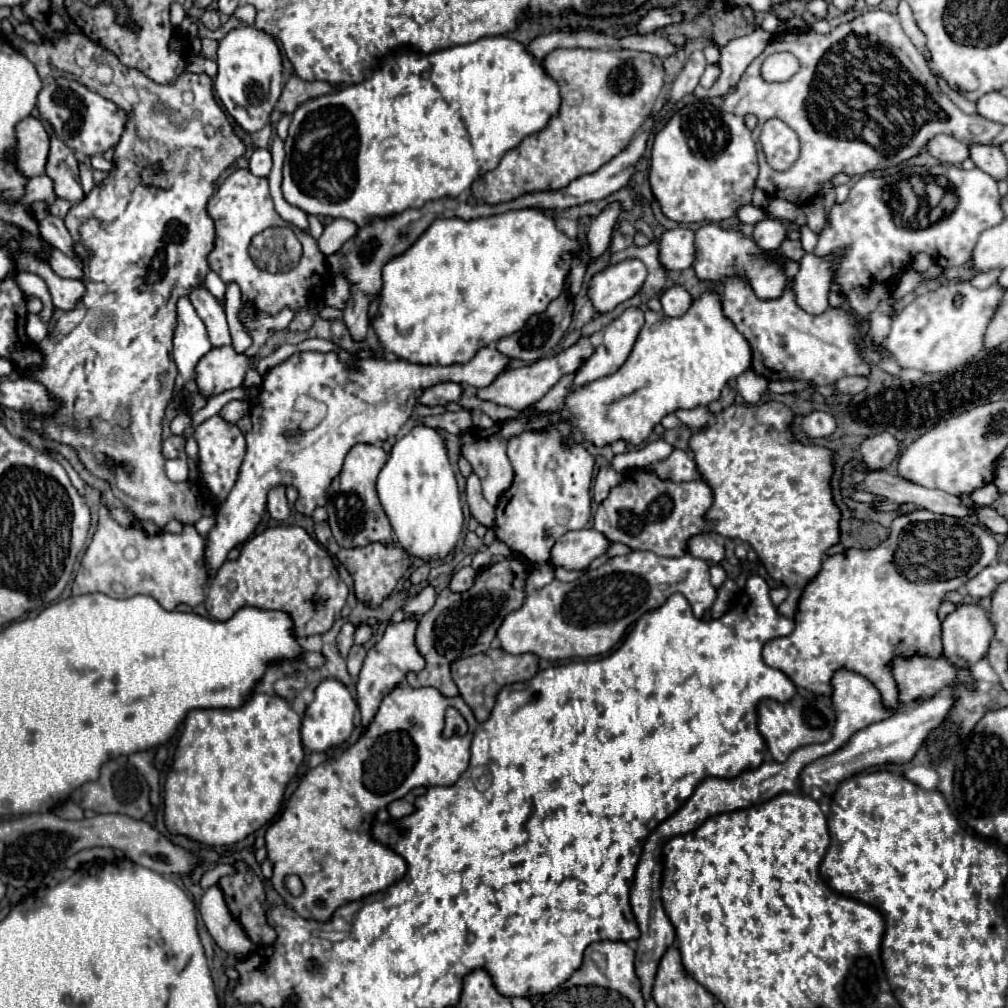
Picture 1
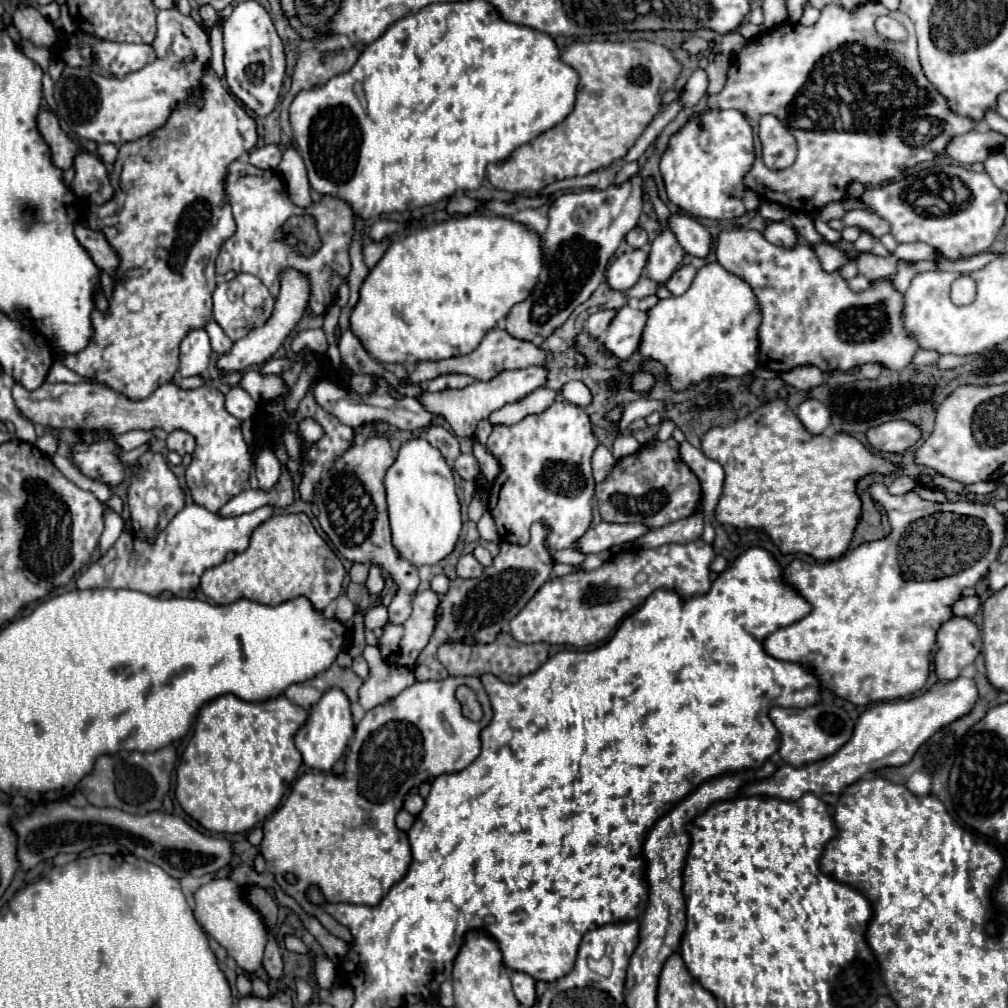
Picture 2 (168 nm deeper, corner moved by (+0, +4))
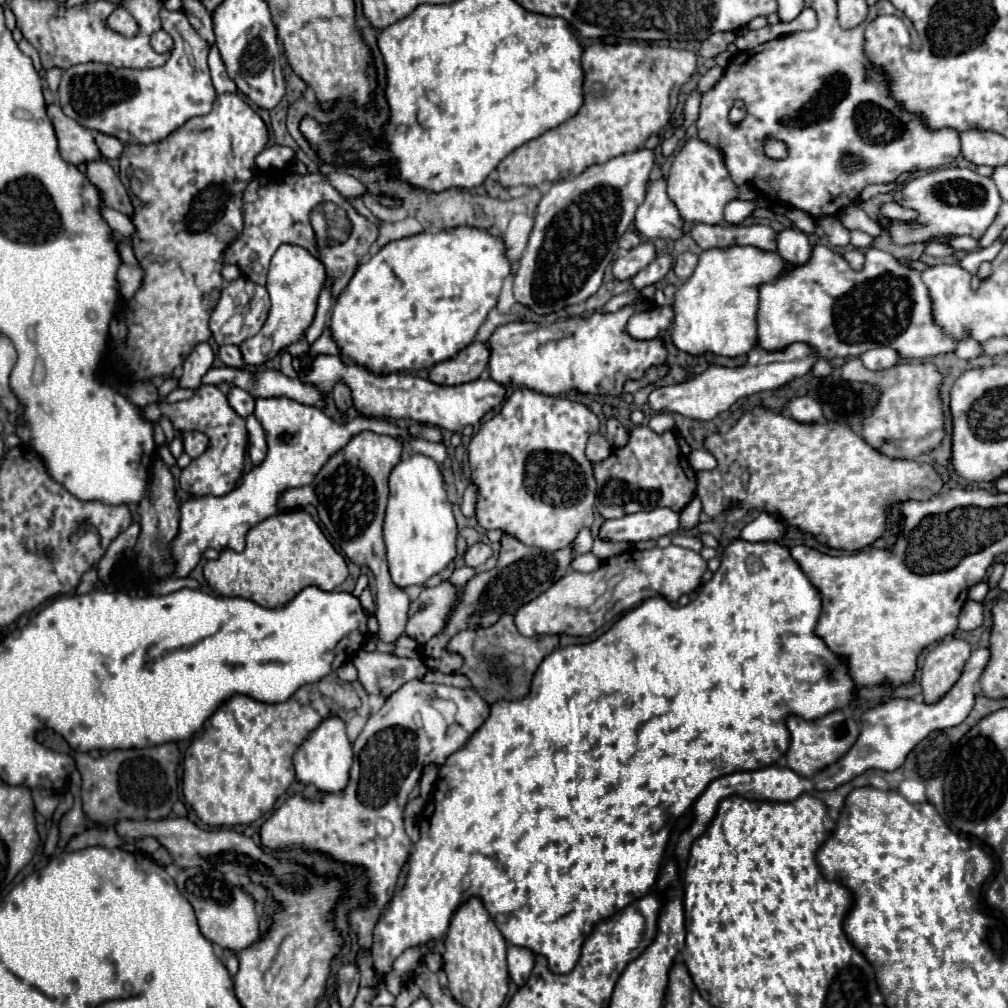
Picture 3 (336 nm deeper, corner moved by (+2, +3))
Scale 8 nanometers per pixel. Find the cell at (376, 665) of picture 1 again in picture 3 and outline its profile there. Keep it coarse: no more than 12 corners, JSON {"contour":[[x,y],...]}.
{"contour":[[449,580],[411,602],[407,634],[443,632],[459,590]]}

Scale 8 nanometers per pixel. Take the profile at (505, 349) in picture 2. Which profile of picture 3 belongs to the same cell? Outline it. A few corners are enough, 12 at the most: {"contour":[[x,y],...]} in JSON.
{"contour":[[639,298],[547,328],[499,326],[491,378],[549,396],[621,396],[667,360],[623,332]]}

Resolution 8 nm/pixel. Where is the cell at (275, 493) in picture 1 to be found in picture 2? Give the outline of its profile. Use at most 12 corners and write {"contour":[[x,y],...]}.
{"contour":[[265,447],[257,459],[261,491],[271,491],[281,477],[281,463]]}

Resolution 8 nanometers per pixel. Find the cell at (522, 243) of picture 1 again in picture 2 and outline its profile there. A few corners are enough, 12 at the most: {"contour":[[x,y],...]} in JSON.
{"contour":[[511,217],[411,229],[351,329],[405,365],[477,349],[529,297],[541,235]]}

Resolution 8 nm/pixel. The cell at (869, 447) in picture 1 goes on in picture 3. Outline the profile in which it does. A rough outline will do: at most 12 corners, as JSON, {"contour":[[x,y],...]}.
{"contour":[[933,362],[845,380],[881,392],[861,436],[893,458],[919,458],[945,436],[943,376]]}

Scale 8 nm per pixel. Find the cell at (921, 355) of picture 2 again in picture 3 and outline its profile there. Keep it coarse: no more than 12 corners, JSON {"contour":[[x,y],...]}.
{"contour":[[961,340],[955,352],[959,358],[977,358],[983,344]]}

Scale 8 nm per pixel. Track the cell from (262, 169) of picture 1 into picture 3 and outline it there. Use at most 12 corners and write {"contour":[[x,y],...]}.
{"contour":[[267,146],[257,156],[261,170],[283,170],[295,160],[289,146]]}

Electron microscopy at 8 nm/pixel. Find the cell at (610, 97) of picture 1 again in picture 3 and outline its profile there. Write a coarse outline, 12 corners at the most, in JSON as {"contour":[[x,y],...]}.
{"contour":[[593,44],[585,104],[513,150],[541,186],[639,150],[697,68],[689,50]]}

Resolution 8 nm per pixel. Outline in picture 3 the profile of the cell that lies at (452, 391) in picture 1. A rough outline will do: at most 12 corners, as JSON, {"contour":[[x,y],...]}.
{"contour":[[477,340],[433,366],[429,380],[447,386],[477,380],[489,364]]}

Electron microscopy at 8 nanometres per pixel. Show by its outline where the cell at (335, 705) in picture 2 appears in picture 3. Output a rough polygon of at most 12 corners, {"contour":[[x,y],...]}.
{"contour":[[331,716],[293,756],[295,778],[321,792],[349,780],[351,742]]}

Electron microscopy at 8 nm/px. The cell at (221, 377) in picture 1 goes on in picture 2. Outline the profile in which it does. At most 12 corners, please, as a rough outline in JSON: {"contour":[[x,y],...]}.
{"contour":[[283,271],[271,319],[217,357],[221,373],[261,365],[305,313],[309,285]]}

